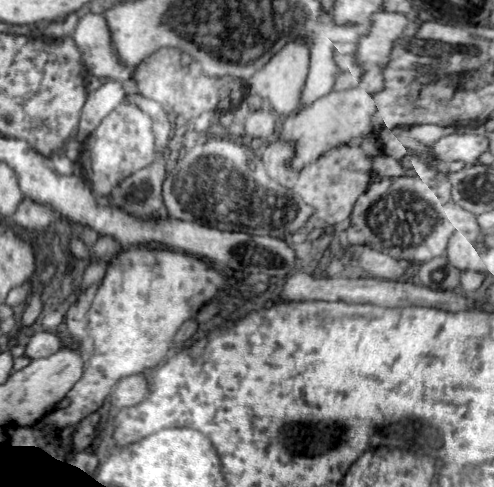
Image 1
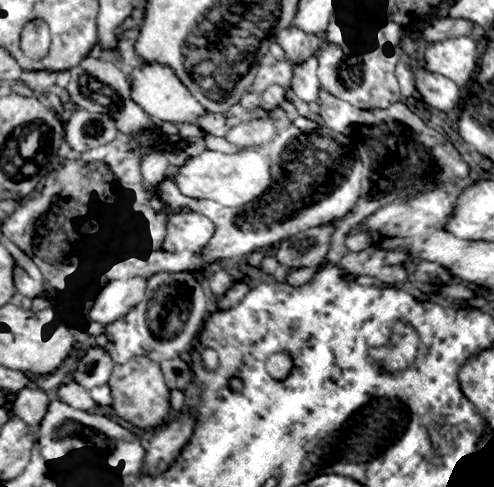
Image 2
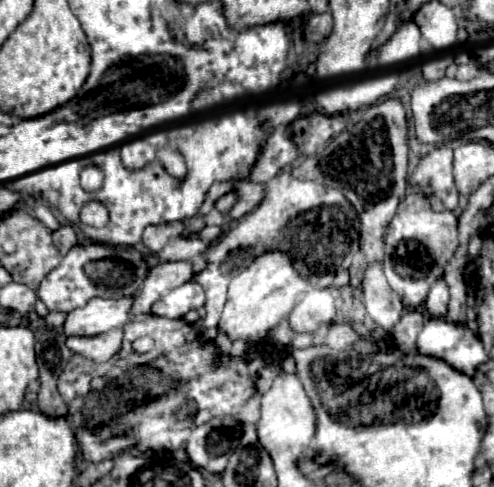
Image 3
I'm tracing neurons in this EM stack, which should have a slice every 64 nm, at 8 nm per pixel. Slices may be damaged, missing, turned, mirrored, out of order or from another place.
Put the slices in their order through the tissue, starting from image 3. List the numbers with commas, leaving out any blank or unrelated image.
3, 2, 1

